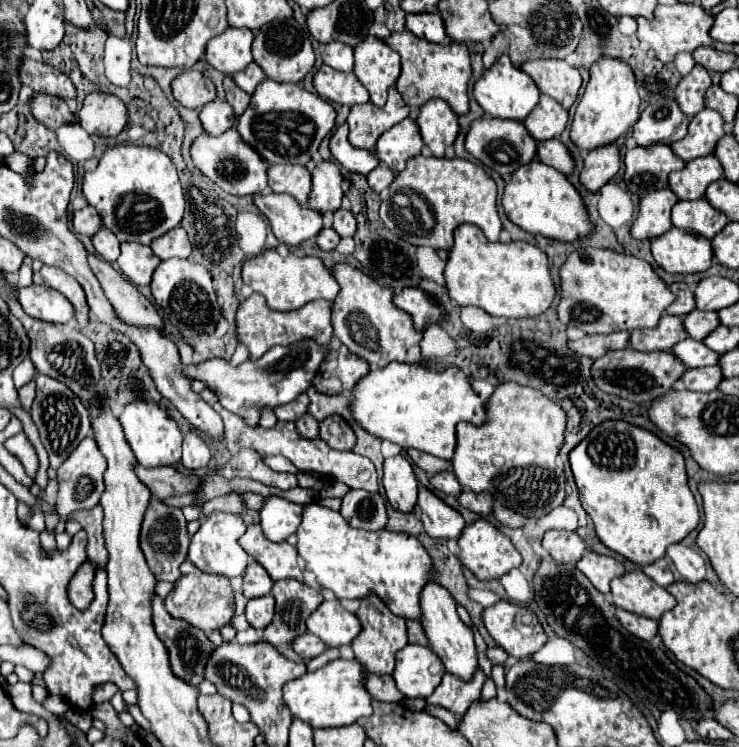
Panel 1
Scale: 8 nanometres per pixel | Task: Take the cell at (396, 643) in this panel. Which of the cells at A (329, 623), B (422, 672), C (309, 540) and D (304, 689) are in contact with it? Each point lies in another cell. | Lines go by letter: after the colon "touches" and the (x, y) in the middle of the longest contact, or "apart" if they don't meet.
A: touches (360, 629)
B: touches (395, 657)
C: touches (384, 604)
D: touches (361, 664)

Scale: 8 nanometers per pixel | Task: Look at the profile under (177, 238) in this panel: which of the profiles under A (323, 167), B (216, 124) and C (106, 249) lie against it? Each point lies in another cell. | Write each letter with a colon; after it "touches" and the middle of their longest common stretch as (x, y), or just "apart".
A: apart
B: apart
C: apart

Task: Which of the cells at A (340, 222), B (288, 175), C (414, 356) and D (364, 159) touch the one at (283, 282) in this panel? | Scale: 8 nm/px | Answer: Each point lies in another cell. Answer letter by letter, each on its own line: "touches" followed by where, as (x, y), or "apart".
A: apart
B: apart
C: touches (336, 282)
D: apart

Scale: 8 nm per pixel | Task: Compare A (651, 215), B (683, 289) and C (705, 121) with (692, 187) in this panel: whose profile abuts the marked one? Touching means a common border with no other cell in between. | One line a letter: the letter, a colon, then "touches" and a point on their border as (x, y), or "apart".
A: touches (674, 193)
B: apart
C: touches (699, 156)

